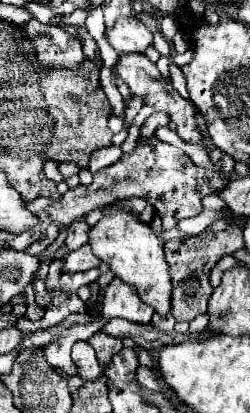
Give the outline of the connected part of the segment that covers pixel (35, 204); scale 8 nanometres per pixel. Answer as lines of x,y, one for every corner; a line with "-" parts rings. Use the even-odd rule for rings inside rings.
155,136
149,138
137,138
137,148
131,154
123,154
119,162
113,166
107,166
103,174
93,176
93,184
89,186
77,186
75,190
67,190
61,200
53,198
37,198
33,202
25,202
29,206
29,212
39,214
47,212
51,216
51,222
59,228
69,226
75,218
85,216
87,212
95,208
105,208
105,204
111,204
113,200
123,198
145,198
161,216
163,230
171,230
177,226
181,218
197,216
203,210
201,200
205,196
219,192
229,182
228,179
221,180
219,174
207,168
197,168
189,156
183,152
179,154
177,148
169,148
161,142
155,144
-
149,144
149,146
147,146

